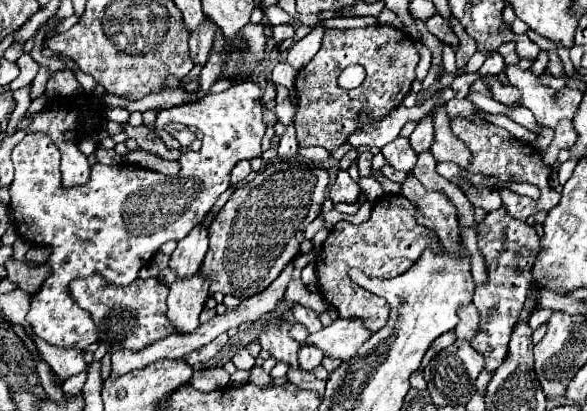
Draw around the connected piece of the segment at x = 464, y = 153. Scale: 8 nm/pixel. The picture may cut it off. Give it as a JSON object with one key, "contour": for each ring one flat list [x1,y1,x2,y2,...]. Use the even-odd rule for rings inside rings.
{"contour":[[444,106,432,112,434,120,434,144,430,152,434,154,436,162,454,162,460,168,468,168,470,164,470,150,458,136,452,134,450,130,450,118]]}

